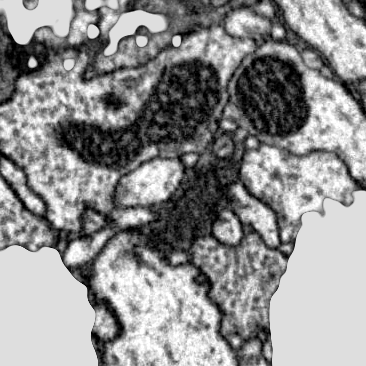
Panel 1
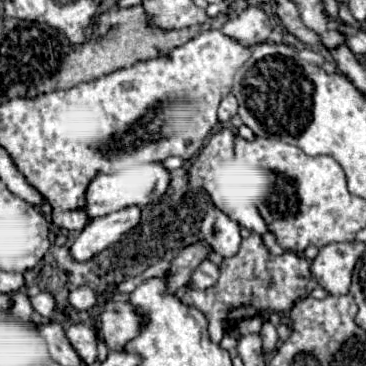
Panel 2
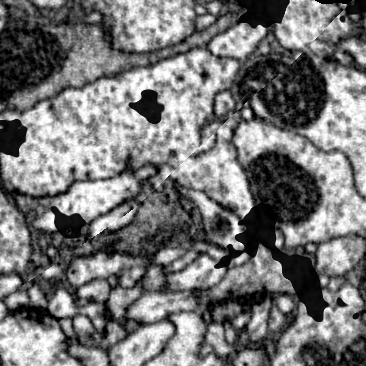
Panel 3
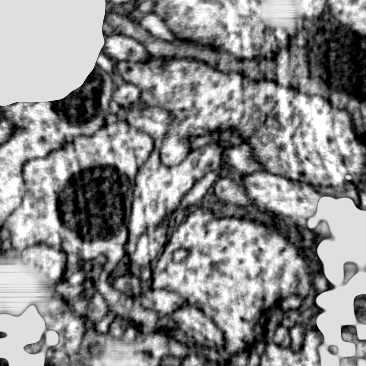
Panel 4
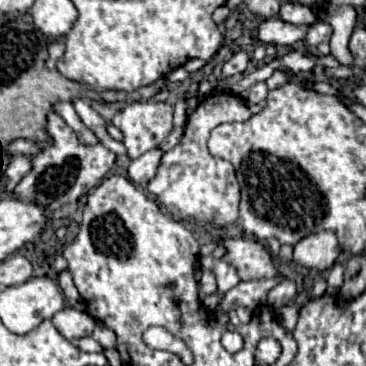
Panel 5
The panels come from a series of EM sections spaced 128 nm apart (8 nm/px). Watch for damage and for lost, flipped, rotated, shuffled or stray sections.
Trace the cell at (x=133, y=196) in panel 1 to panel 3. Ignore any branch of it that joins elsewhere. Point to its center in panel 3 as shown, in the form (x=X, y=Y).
(x=86, y=200)

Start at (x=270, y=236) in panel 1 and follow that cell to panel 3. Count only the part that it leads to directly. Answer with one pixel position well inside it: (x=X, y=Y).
(x=218, y=174)

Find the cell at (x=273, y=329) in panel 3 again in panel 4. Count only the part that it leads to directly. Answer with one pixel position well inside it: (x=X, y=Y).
(x=96, y=310)

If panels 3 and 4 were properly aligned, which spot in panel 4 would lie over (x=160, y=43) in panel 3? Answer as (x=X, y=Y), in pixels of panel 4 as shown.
(x=208, y=35)

